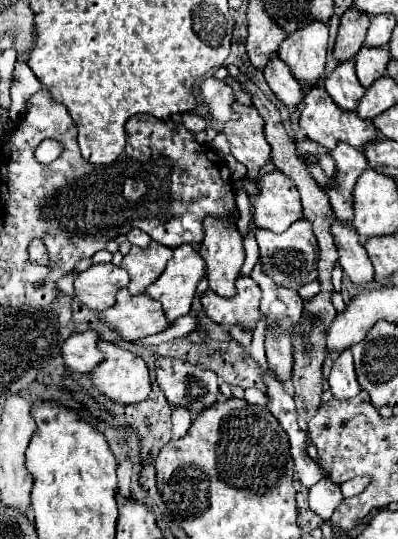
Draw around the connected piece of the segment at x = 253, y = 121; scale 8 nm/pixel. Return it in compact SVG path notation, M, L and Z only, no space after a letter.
M235 102L233 110L239 112L239 118L225 122L223 134L231 144L233 158L247 168L245 178L259 182L261 168L271 160L271 146L263 134L265 122L253 106Z

